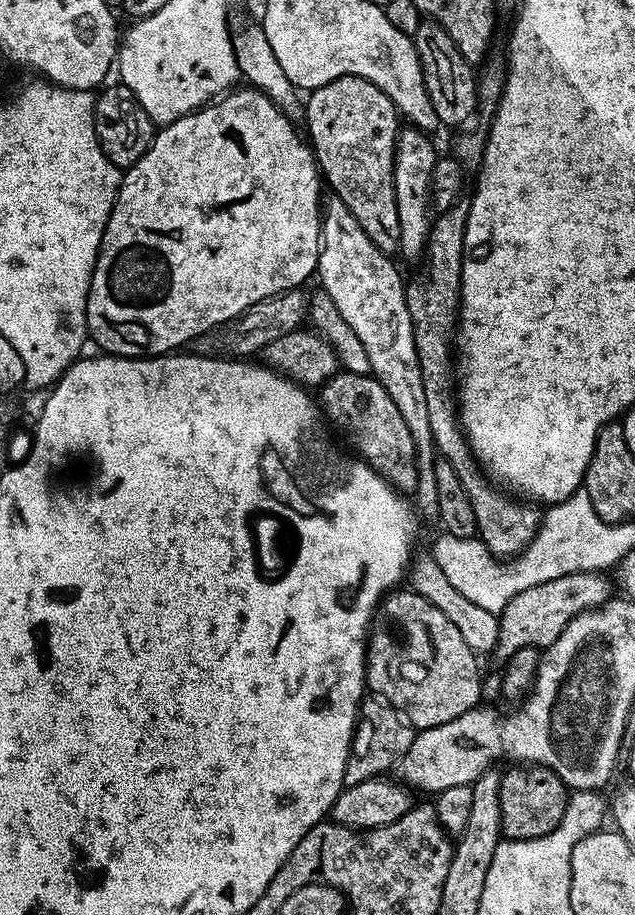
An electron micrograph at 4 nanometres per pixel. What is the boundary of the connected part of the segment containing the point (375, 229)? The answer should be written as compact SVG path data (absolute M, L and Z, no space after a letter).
M343 76L342 78L334 78L334 82L326 82L326 86L311 89L306 96L306 107L304 110L304 120L308 124L307 139L310 141L310 147L315 155L316 163L322 173L323 179L332 187L331 191L338 198L342 198L342 202L346 202L346 206L350 210L350 214L354 214L354 218L358 218L358 226L362 226L362 230L366 230L366 238L370 238L370 242L374 242L374 246L378 246L378 250L392 254L399 249L400 231L398 230L398 206L394 198L394 162L396 161L396 133L398 131L398 113L391 96L387 96L382 90L378 90L378 86L374 86L374 82L366 82L366 78L361 76Z

